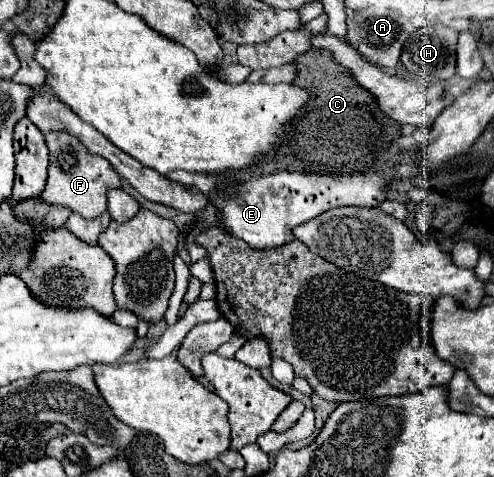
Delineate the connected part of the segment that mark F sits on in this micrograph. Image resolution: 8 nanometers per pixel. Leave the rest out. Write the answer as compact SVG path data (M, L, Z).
M52 132L46 136L46 146L50 150L50 166L48 166L48 182L40 200L46 204L64 206L86 220L94 220L106 212L106 194L112 188L120 188L120 176L112 172L108 160L100 160L100 156L88 156L84 148L80 148L80 140L74 136L64 136L64 132Z

